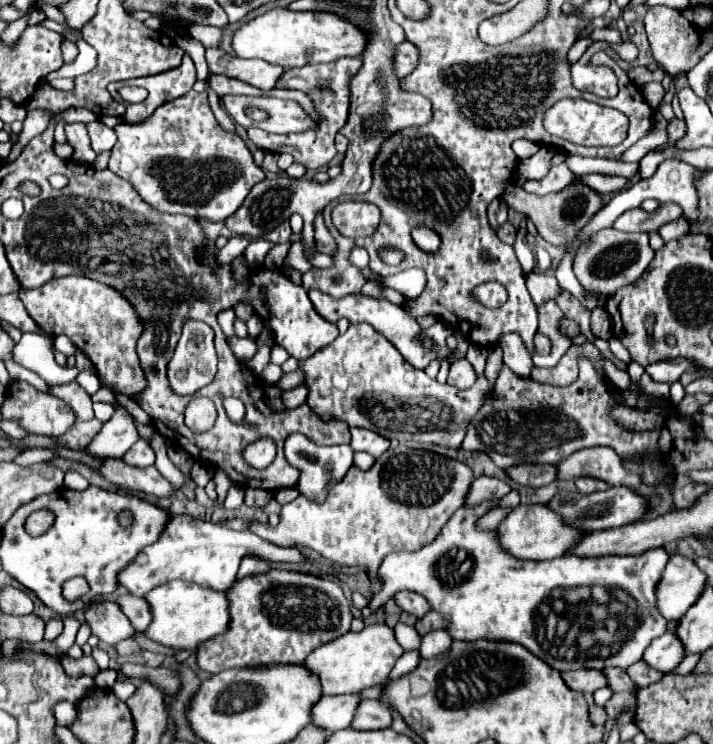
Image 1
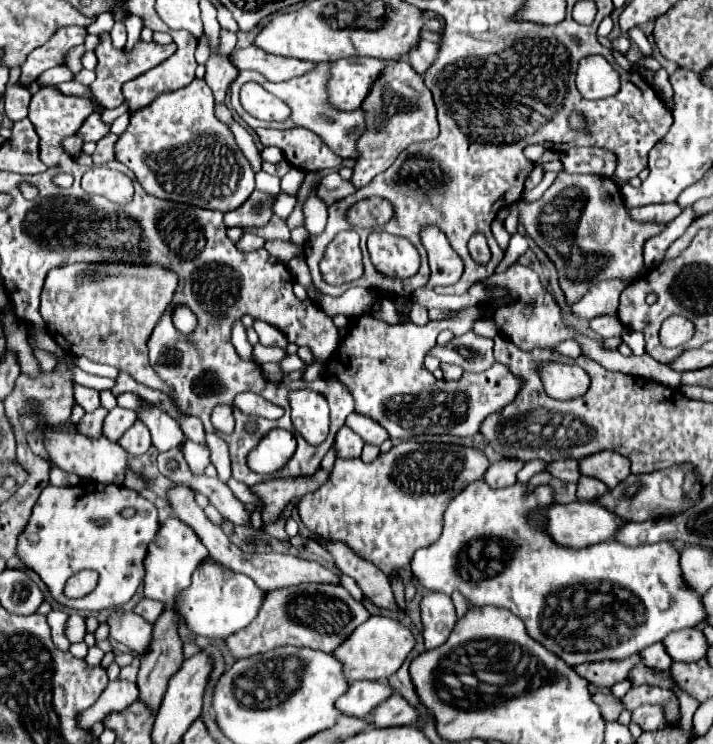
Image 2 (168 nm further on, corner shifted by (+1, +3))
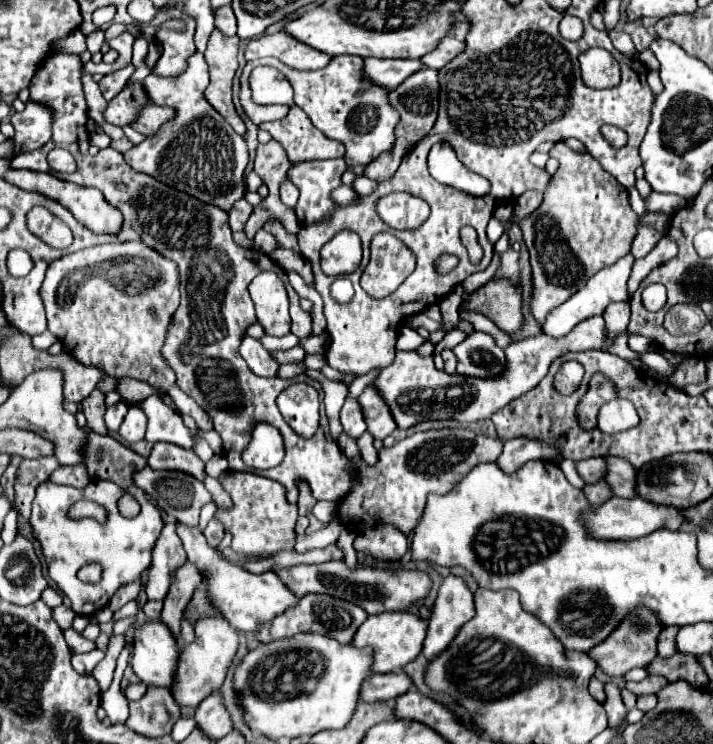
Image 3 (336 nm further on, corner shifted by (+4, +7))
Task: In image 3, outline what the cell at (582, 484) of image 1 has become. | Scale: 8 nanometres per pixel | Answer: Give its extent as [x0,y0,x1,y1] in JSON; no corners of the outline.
[582,480,612,506]

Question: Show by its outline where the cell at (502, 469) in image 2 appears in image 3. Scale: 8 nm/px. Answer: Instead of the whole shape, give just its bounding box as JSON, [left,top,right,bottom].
[496,438,560,474]

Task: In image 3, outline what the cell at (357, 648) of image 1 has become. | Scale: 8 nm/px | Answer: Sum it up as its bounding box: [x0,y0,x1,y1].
[352,612,426,674]

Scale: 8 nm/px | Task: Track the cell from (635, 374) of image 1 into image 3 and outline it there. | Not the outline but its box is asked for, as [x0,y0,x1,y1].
[628,335,654,353]

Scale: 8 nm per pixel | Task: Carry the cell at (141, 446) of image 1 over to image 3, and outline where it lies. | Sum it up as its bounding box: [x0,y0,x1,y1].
[118,406,146,442]

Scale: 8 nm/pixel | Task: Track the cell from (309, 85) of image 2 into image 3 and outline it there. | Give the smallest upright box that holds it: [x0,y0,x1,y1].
[240,56,398,166]

